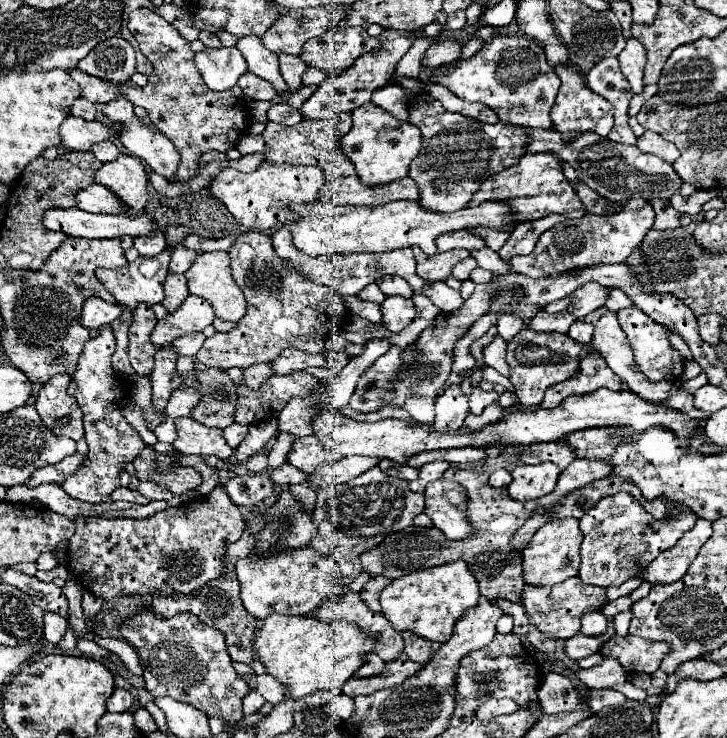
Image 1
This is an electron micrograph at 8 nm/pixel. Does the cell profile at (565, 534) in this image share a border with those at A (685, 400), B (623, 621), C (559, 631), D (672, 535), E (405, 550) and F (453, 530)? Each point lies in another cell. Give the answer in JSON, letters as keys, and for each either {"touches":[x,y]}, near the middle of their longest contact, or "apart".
{"A":"apart","B":"apart","C":{"touches":[551,585]},"D":{"touches":[580,546]},"E":{"touches":[522,568]},"F":"apart"}

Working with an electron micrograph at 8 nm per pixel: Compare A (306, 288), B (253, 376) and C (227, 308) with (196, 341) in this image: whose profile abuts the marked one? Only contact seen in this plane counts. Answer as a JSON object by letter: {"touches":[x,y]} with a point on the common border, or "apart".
{"A":{"touches":[200,347]},"B":"apart","C":"apart"}

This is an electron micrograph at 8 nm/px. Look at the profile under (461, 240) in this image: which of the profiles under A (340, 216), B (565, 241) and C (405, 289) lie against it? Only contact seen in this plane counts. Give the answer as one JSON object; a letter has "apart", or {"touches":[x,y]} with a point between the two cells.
{"A":{"touches":[443,234]},"B":"apart","C":"apart"}

